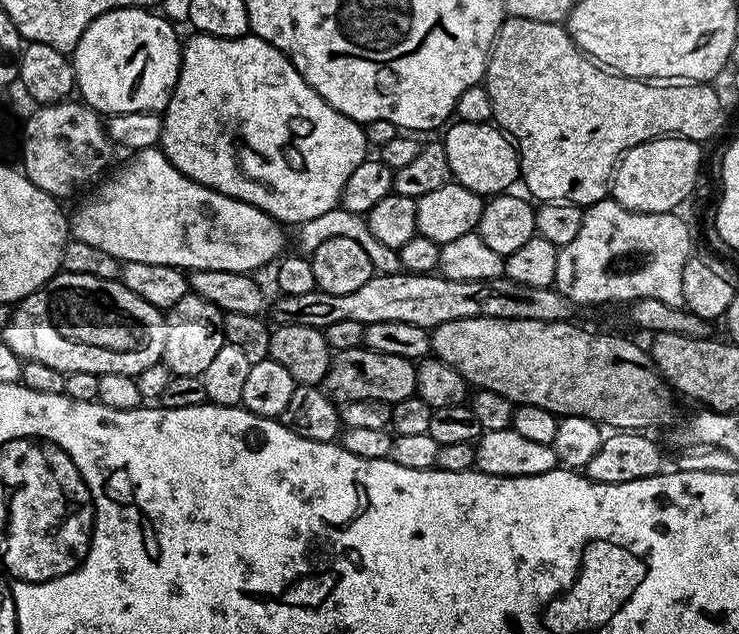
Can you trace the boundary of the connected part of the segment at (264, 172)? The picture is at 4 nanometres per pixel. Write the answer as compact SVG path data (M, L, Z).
M192 34L189 40L185 39L180 53L178 82L175 90L172 91L167 108L162 113L162 119L164 129L158 147L178 171L202 186L212 188L216 192L246 202L250 206L270 214L284 226L289 226L288 224L302 225L310 218L318 218L318 214L326 214L326 210L337 207L342 194L342 186L346 186L346 178L350 178L350 174L354 174L354 169L364 161L370 152L370 145L367 138L364 137L363 127L357 121L350 119L334 106L330 106L330 102L323 100L306 82L306 78L302 78L302 74L293 66L287 54L270 46L270 42L251 34L236 36L233 40L203 34Z

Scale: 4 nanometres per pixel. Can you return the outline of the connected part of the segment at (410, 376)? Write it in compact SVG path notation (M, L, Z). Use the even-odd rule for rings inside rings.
M366 347L337 352L324 375L322 387L328 397L341 406L363 400L395 402L416 395L416 364L397 356L379 356Z

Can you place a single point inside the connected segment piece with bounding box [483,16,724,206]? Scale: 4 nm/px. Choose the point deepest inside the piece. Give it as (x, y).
(572, 120)

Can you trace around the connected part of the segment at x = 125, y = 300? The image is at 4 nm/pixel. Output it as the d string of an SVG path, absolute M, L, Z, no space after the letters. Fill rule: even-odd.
M63 270L56 273L52 279L47 280L36 292L31 292L25 296L13 307L10 322L2 329L2 341L10 348L23 362L42 362L42 366L51 366L54 370L63 372L77 372L78 374L126 374L127 376L136 376L146 366L154 366L161 363L164 358L164 347L166 346L166 322L164 321L165 313L161 309L150 306L134 290L126 290L126 286L121 284L119 279L107 280L106 278L94 278L90 274L70 274Z

